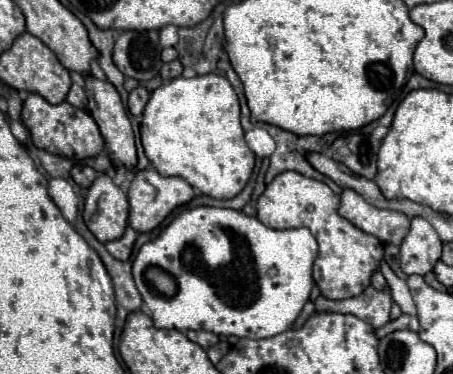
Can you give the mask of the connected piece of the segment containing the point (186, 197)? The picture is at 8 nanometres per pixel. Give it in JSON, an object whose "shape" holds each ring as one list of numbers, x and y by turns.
{"shape":[[145,169,145,171,137,171,135,179,131,181,129,187,129,223,135,231,139,233,149,233,155,227,159,227,163,223,163,219,175,209,181,207,185,203,189,203,195,197,193,187,181,179,181,177,163,177,153,169]]}

